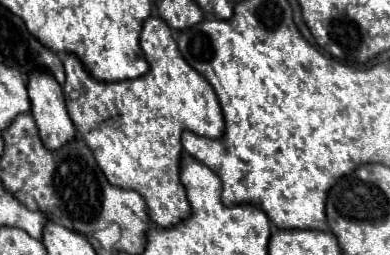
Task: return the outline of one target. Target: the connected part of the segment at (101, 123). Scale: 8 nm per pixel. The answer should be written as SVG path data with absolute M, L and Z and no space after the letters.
M149 17L143 23L141 31L141 49L145 51L149 73L137 79L129 81L117 81L117 83L105 83L93 79L87 69L81 65L81 61L75 55L63 55L63 65L67 73L67 81L63 85L67 111L71 115L71 121L81 135L81 139L91 149L99 169L105 173L107 181L115 187L133 189L141 193L141 197L147 203L149 217L157 227L173 227L185 219L191 217L191 205L185 195L185 187L179 179L181 159L185 157L183 145L181 145L181 133L191 131L201 137L209 139L221 139L225 133L225 119L221 113L219 99L213 91L213 87L207 83L203 75L199 75L193 67L187 65L183 55L177 49L177 41L173 39L173 31L161 17Z

